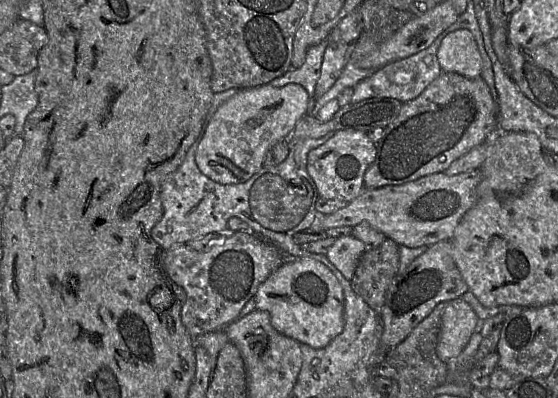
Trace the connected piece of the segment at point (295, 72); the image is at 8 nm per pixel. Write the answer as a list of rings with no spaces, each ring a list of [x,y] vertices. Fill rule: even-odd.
[[[328,41],[312,46],[306,53],[305,62],[300,68],[290,69],[282,76],[272,80],[269,84],[273,87],[283,87],[288,84],[299,84],[308,93],[309,101],[307,115],[311,115],[315,103],[315,86],[321,74],[321,65]]]

